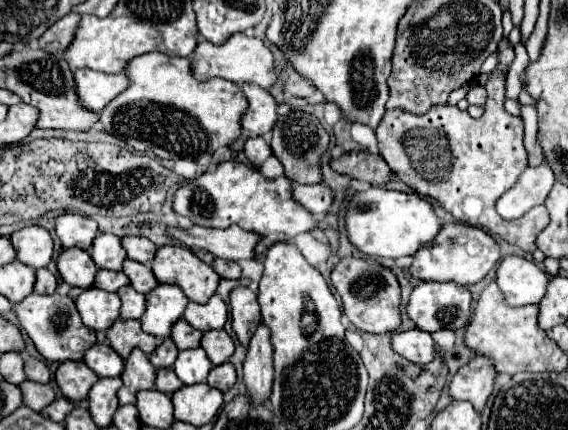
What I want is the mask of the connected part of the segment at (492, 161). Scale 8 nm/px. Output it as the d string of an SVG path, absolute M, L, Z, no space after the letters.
M503 38L498 49L497 68L484 85L487 101L485 114L481 118L475 120L466 110L461 111L451 104L431 106L425 114L389 110L375 132L383 160L413 192L421 194L423 198L433 198L459 222L497 234L509 244L517 244L521 250L533 252L537 250L537 234L549 224L546 207L535 206L519 220L503 220L495 212L497 198L509 190L527 168L523 120L505 112L504 108L506 76L515 57L514 46Z

